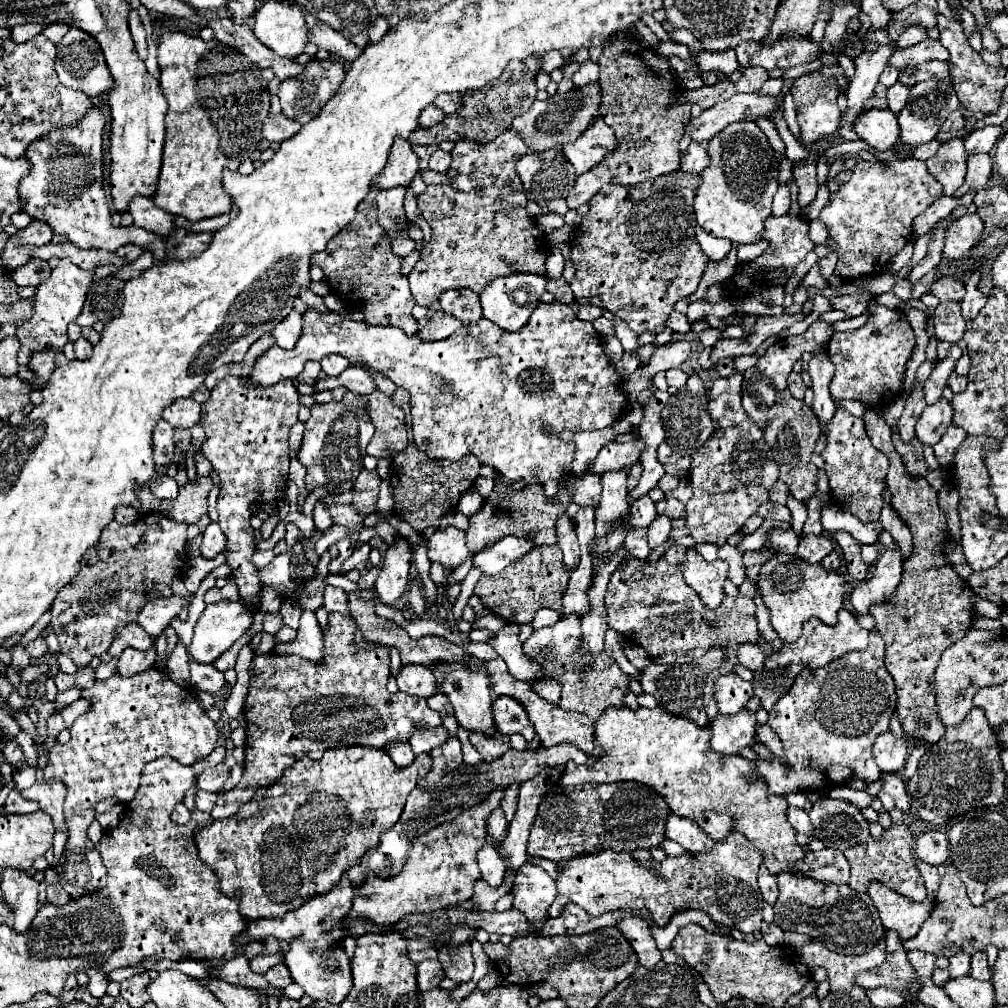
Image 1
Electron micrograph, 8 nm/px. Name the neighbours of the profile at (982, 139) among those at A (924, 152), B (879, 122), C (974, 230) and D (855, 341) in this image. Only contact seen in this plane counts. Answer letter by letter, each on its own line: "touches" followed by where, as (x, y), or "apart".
A: apart
B: apart
C: apart
D: apart

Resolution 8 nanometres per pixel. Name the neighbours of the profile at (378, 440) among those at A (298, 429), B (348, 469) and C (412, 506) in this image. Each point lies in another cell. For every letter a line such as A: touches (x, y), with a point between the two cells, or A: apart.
A: apart
B: touches (371, 423)
C: touches (400, 451)

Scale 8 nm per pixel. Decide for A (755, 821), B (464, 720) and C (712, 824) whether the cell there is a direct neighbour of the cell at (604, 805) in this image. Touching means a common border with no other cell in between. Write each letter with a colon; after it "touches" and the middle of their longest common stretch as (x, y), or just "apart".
A: touches (649, 787)
B: apart
C: apart

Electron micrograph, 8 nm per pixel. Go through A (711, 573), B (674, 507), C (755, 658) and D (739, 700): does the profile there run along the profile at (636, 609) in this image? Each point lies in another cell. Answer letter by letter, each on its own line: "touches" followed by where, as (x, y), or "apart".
A: touches (694, 589)
B: apart
C: touches (735, 653)
D: touches (713, 689)

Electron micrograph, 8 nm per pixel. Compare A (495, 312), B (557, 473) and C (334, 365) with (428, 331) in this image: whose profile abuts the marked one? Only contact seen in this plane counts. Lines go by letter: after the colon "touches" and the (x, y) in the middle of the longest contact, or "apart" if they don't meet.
A: apart
B: touches (438, 339)
C: apart

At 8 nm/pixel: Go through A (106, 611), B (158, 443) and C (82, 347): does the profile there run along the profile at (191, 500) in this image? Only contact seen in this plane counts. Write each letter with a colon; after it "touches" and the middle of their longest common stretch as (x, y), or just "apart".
A: touches (172, 519)
B: apart
C: apart

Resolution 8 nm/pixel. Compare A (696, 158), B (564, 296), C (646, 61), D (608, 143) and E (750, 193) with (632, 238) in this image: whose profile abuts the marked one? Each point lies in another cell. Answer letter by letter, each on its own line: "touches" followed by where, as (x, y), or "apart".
A: touches (689, 172)
B: touches (571, 291)
C: touches (630, 185)
D: apart
E: touches (693, 200)

